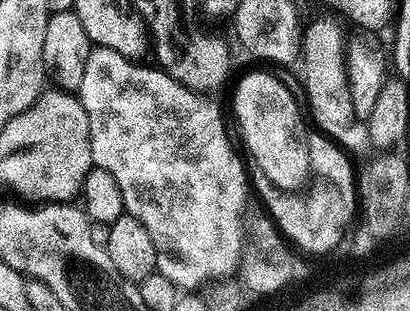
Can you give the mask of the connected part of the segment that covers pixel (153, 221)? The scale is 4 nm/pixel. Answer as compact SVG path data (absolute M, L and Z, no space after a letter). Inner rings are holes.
M92 47L88 50L88 58L84 64L84 70L82 71L82 83L78 90L78 96L82 107L86 110L86 119L90 125L90 151L92 152L92 163L93 166L102 171L108 171L110 175L114 177L115 182L118 183L118 187L122 191L122 203L124 204L124 211L129 213L134 219L138 219L138 223L142 223L142 227L146 227L146 231L150 233L153 239L153 243L156 245L156 268L162 275L166 275L166 279L170 279L170 283L174 283L176 288L181 291L196 291L199 285L207 286L209 283L219 283L225 279L231 278L234 274L241 268L241 253L244 251L245 242L245 222L240 221L240 216L244 213L244 204L248 201L248 193L250 197L250 177L246 172L246 165L236 158L236 153L232 150L232 145L228 142L228 133L224 130L224 121L220 118L220 109L216 105L211 105L211 100L205 99L201 94L196 93L192 89L187 89L182 83L178 83L169 73L165 73L163 69L159 67L151 67L152 69L147 69L146 66L140 65L144 63L137 63L135 60L118 55L118 51L110 51L109 49L101 49L99 47Z

